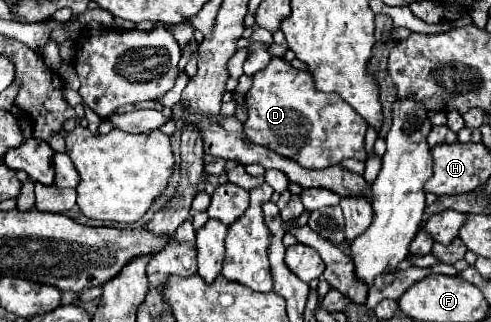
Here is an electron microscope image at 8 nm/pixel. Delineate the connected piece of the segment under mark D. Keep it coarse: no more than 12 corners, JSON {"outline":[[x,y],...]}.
{"outline":[[282,57],[246,137],[306,169],[366,161],[366,121]]}

